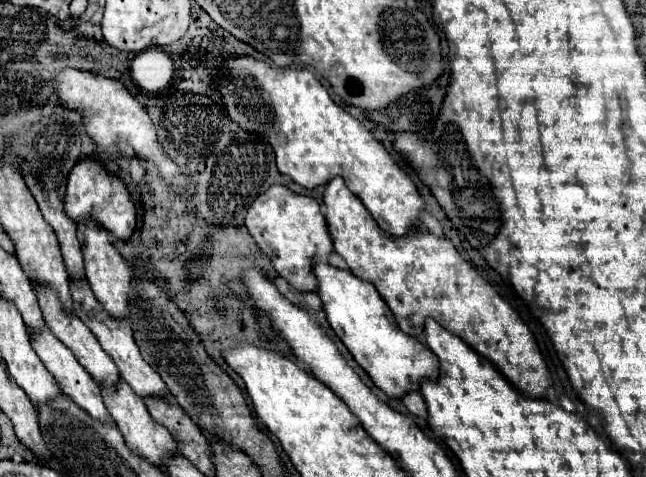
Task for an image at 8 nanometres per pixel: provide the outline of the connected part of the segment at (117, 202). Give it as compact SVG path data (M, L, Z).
M92 159L78 161L74 165L74 169L70 171L68 185L66 185L64 211L72 221L82 221L82 219L96 221L100 227L104 227L116 239L130 239L130 235L134 233L134 227L136 227L136 209L134 209L134 203L124 187L124 183Z

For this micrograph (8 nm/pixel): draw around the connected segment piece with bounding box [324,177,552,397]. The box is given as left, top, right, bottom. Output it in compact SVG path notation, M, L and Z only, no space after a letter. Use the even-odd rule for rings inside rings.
M342 177L326 183L324 205L334 251L356 277L376 285L404 333L422 341L422 323L426 317L432 317L444 329L464 339L474 351L490 359L524 395L544 397L552 379L530 329L492 285L462 259L448 237L436 237L422 227L402 237L376 231L376 221L362 201L344 185Z

